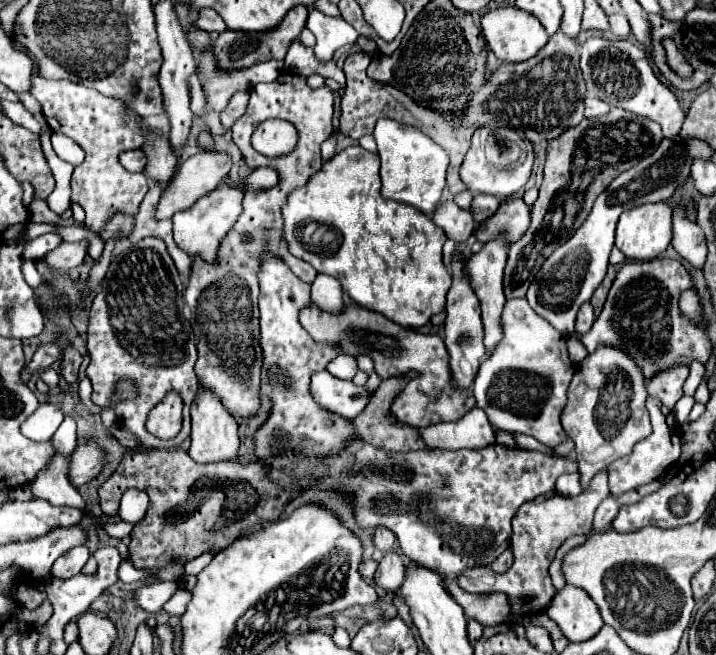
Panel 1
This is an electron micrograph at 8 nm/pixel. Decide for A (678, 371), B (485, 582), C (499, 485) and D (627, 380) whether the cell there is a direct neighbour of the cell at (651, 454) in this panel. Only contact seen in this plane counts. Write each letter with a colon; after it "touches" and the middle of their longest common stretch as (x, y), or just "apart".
A: touches (660, 400)
B: touches (606, 483)
C: apart
D: touches (641, 439)

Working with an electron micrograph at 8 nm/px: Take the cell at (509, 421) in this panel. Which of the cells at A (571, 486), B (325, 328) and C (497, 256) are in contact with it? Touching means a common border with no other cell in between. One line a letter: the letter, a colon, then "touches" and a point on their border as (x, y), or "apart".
A: apart
B: touches (473, 397)
C: touches (502, 330)

